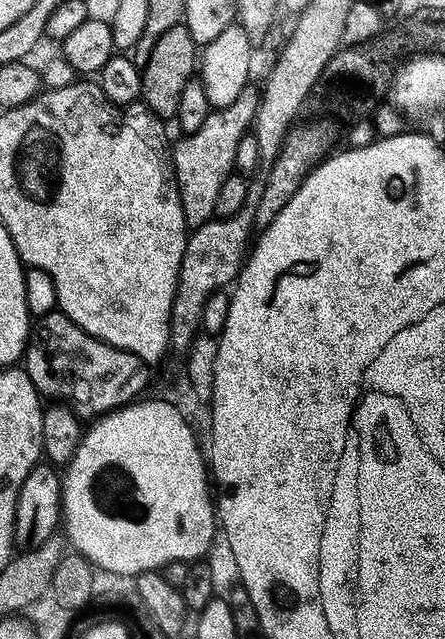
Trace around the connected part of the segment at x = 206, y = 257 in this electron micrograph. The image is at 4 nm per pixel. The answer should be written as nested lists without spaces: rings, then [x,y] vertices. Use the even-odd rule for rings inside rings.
[[[247,203],[239,211],[235,211],[235,215],[217,217],[198,225],[186,236],[169,320],[169,344],[174,354],[177,352],[178,355],[184,355],[189,352],[194,337],[201,329],[203,303],[210,294],[224,290],[236,282],[237,274],[247,256],[247,246],[254,236],[253,220],[258,217],[258,210]]]

